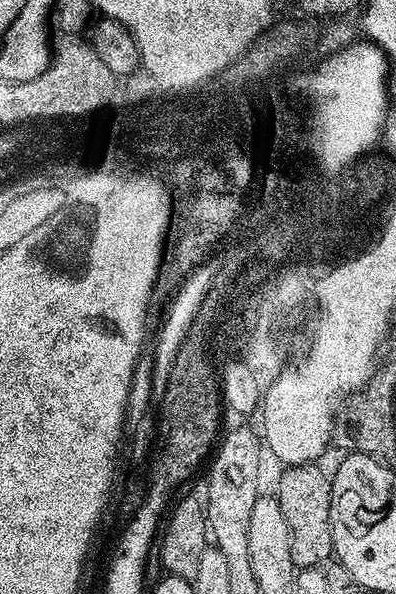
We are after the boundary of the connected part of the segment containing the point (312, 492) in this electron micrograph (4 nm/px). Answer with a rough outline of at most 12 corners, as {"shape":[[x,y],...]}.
{"shape":[[286,466],[275,497],[297,568],[333,555],[330,476]]}

